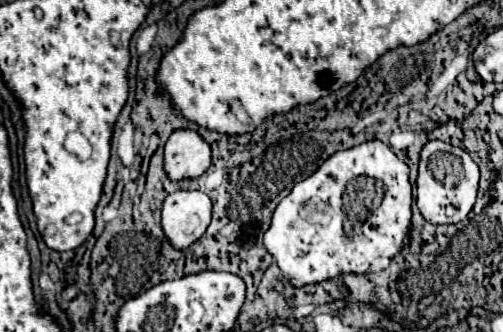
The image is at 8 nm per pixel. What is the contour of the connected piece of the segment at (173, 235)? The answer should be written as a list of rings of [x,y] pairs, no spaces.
[[[177,190],[163,202],[161,224],[173,248],[183,250],[199,240],[211,222],[211,198],[201,190]]]

